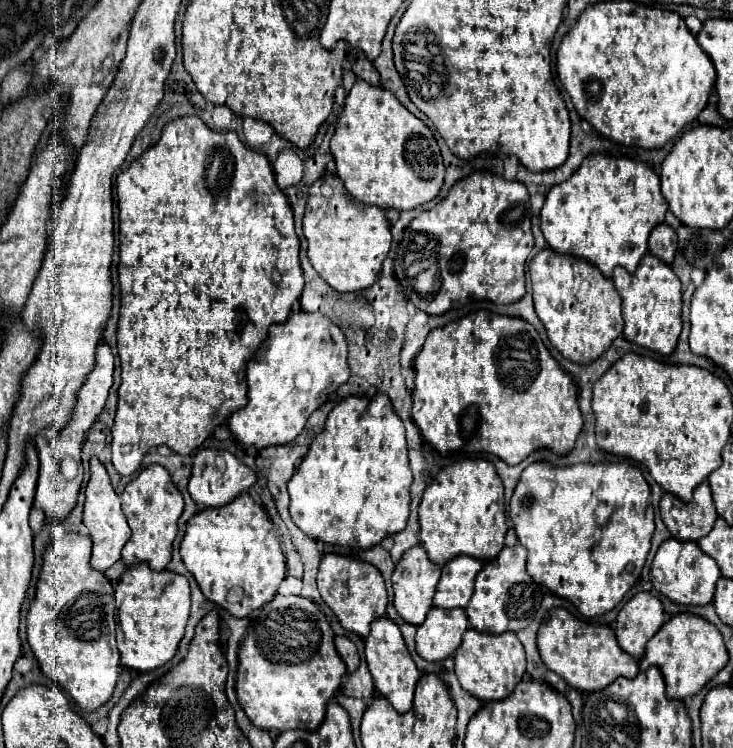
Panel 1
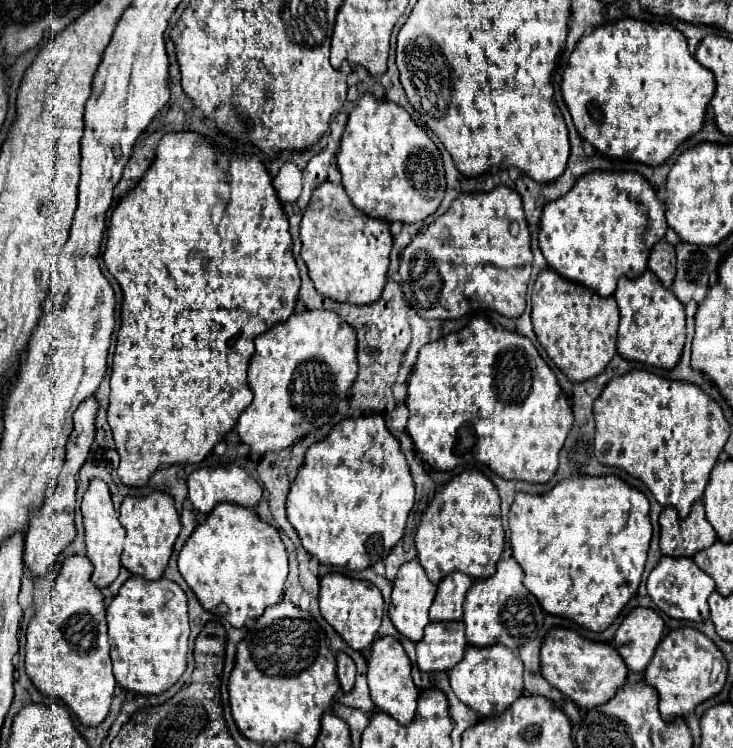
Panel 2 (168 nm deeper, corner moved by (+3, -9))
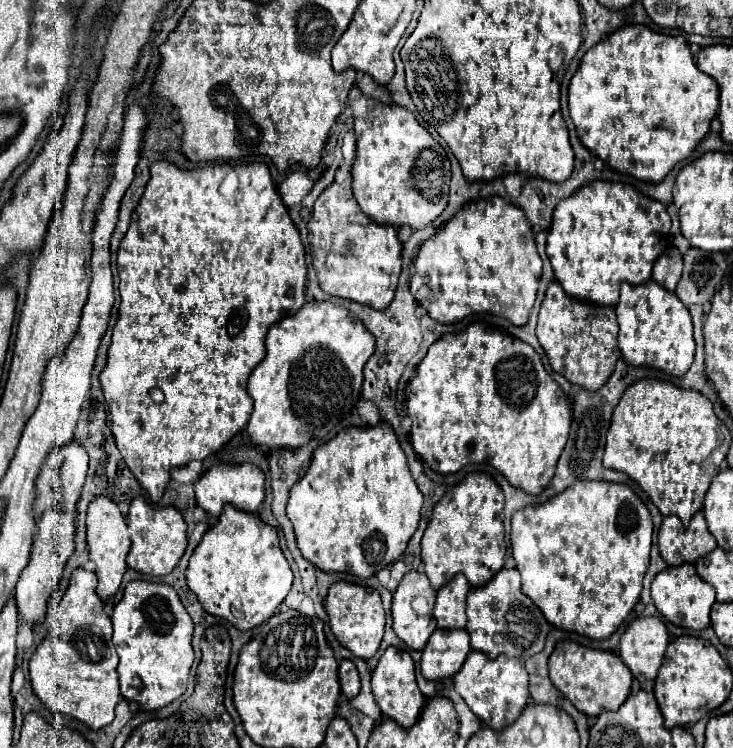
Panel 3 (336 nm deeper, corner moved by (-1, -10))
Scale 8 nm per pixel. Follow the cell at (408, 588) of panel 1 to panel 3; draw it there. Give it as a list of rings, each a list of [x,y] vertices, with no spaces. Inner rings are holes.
[[[412,570],[402,578],[392,600],[392,618],[394,618],[394,632],[402,642],[406,642],[406,646],[414,650],[422,650],[430,634],[436,630],[436,620],[432,616],[434,600],[436,600],[436,590],[430,586],[424,572]]]

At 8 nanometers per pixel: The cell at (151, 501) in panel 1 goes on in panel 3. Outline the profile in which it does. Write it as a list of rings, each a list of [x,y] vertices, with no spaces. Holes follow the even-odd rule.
[[[136,496],[130,504],[126,524],[128,524],[130,540],[132,540],[130,554],[126,558],[128,566],[132,570],[148,574],[148,576],[170,574],[186,550],[186,522],[184,522],[182,514],[172,506],[154,508],[142,496]]]

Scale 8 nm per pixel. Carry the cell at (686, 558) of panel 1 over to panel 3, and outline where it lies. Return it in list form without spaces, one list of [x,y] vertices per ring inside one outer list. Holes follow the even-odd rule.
[[[692,564],[682,566],[668,566],[656,578],[652,580],[652,600],[662,616],[666,616],[672,624],[692,628],[692,630],[704,630],[710,626],[710,608],[714,604],[714,586],[704,582]]]

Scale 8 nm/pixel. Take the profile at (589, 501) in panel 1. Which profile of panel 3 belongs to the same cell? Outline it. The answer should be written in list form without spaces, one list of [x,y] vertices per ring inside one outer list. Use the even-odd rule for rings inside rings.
[[[592,480],[592,482],[574,482],[568,490],[564,490],[562,494],[556,494],[548,502],[536,504],[536,506],[526,506],[526,508],[514,512],[510,542],[512,542],[512,556],[516,560],[516,568],[518,568],[520,576],[522,576],[522,592],[542,610],[542,614],[546,616],[546,620],[550,624],[554,624],[556,628],[572,630],[572,632],[584,634],[584,636],[588,636],[592,640],[604,640],[604,638],[608,638],[624,622],[624,618],[632,612],[632,608],[638,602],[638,596],[640,596],[640,590],[642,590],[642,578],[644,578],[644,574],[648,570],[648,564],[650,564],[652,516],[650,516],[648,508],[644,506],[644,502],[626,484],[598,482],[598,480]]]

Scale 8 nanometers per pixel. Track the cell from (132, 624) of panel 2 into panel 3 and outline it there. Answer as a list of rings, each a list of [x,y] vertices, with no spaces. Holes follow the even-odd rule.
[[[130,582],[124,588],[122,600],[114,606],[112,624],[112,642],[120,656],[120,694],[130,702],[138,702],[144,710],[158,710],[182,696],[194,662],[194,650],[190,644],[194,624],[176,590],[162,582]]]

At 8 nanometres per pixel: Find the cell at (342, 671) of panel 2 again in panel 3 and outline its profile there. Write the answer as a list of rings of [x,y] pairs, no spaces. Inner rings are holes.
[[[340,660],[340,670],[338,670],[338,678],[340,678],[340,688],[342,694],[346,698],[354,698],[360,692],[360,678],[358,678],[358,670],[350,660]]]

